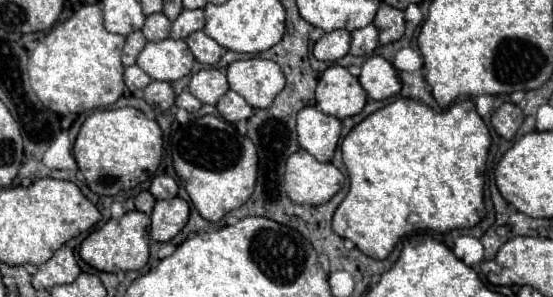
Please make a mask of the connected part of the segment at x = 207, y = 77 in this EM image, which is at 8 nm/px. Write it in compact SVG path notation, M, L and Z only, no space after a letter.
M206 68L192 76L188 90L204 104L216 104L220 96L224 96L230 88L228 88L226 74L220 68Z

